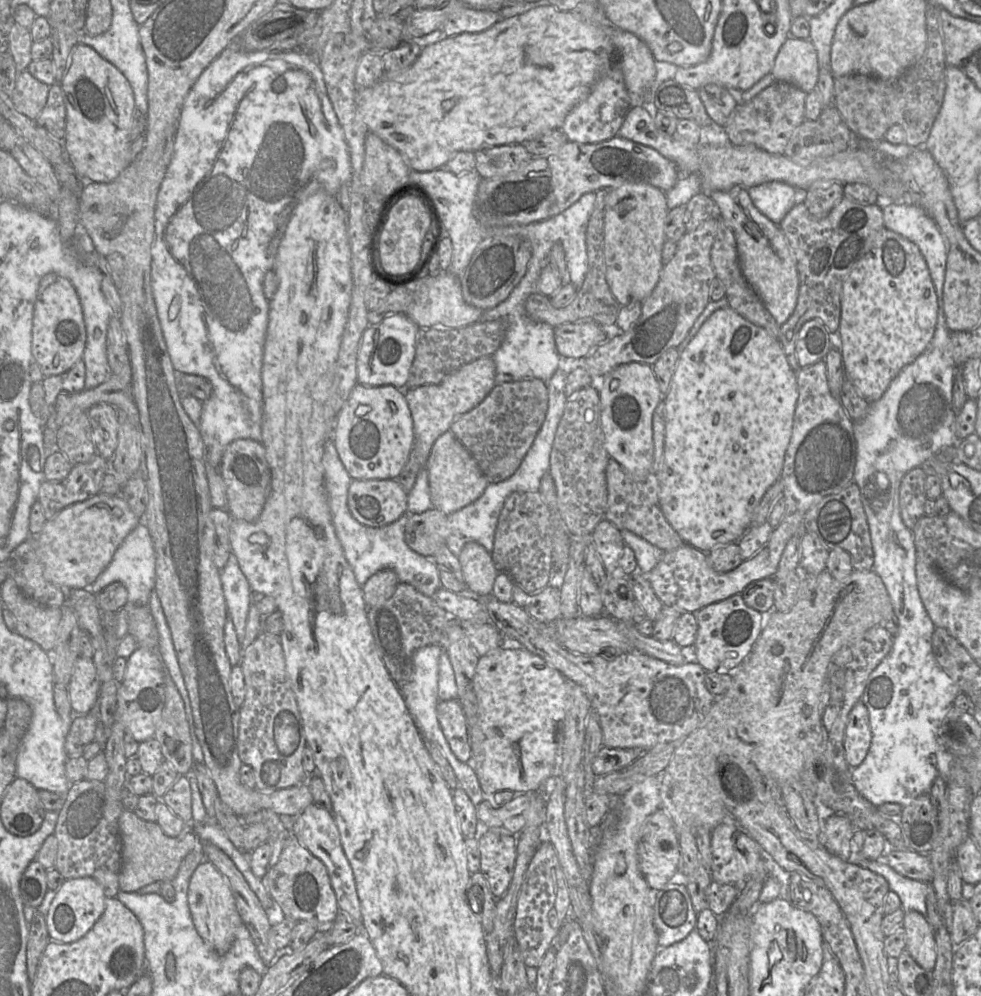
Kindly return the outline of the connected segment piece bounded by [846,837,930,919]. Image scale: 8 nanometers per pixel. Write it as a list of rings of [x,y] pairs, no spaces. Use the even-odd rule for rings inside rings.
[[[854,841],[854,851],[846,860],[864,868],[871,870],[885,878],[888,883],[889,889],[895,892],[901,901],[901,908],[904,911],[915,910],[922,914],[926,919],[926,895],[929,889],[929,882],[922,882],[914,879],[907,878],[887,864],[881,864],[875,860],[864,858],[857,850],[857,842]]]

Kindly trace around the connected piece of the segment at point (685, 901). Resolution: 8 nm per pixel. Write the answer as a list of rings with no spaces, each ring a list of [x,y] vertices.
[[[668,884],[659,890],[653,916],[659,949],[685,939],[696,929],[697,919],[686,885]]]

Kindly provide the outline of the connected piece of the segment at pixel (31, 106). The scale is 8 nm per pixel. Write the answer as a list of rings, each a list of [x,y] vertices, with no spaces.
[[[27,70],[20,72],[11,96],[15,109],[35,120],[46,104],[49,88],[50,86],[34,78]]]

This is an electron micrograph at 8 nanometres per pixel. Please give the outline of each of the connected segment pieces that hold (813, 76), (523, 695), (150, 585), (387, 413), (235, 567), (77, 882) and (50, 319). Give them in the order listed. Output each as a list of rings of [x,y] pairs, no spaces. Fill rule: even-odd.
[[[788,37],[776,56],[771,73],[776,81],[794,84],[806,93],[815,89],[819,63],[813,43],[809,39]]]
[[[497,648],[479,658],[474,678],[473,689],[478,701],[478,718],[475,725],[469,727],[471,758],[468,763],[477,775],[482,791],[486,796],[493,796],[500,791],[528,792],[542,791],[544,784],[553,779],[559,764],[557,735],[563,731],[563,721],[573,701],[573,688],[576,683],[567,679],[558,670],[551,667],[543,658],[528,651],[526,648]]]
[[[139,523],[116,550],[112,561],[91,585],[92,593],[97,594],[113,582],[121,582],[128,592],[128,603],[149,606],[151,592],[155,590],[156,556],[148,528]]]
[[[357,383],[336,418],[332,439],[353,480],[396,480],[407,464],[415,442],[405,389]],[[371,463],[375,464],[374,469],[369,468]]]
[[[232,552],[225,567],[220,570],[220,579],[228,614],[232,619],[238,642],[241,645],[246,634],[246,623],[253,591]]]
[[[91,877],[66,879],[50,904],[46,926],[50,941],[71,943],[83,937],[105,910],[106,896],[101,885]]]
[[[55,273],[45,275],[39,284],[32,320],[31,352],[44,377],[67,372],[82,359],[87,339],[83,310],[71,281]]]

